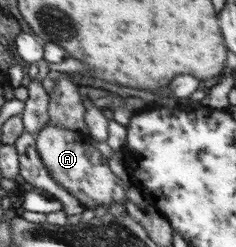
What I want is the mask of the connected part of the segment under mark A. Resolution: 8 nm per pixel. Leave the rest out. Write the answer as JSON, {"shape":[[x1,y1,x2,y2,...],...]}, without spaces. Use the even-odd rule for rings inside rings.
{"shape":[[47,124,36,132,34,140,36,141,34,147,48,175,63,190,70,193,71,197,79,200,84,208,95,209,111,202,121,204,125,200,125,192,119,186,119,180,109,172,103,156,90,143,88,135]]}

